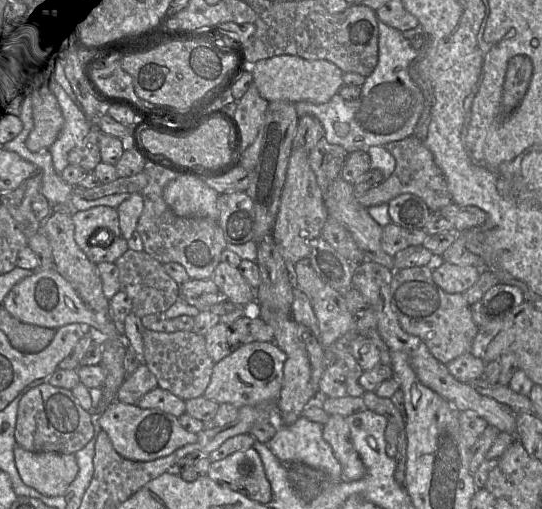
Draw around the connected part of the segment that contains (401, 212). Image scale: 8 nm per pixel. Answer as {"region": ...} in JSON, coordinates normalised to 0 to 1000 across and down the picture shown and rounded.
{"region":[[[740,381],[716,397],[723,438],[749,450],[779,450],[797,417],[780,391],[758,381]]]}

